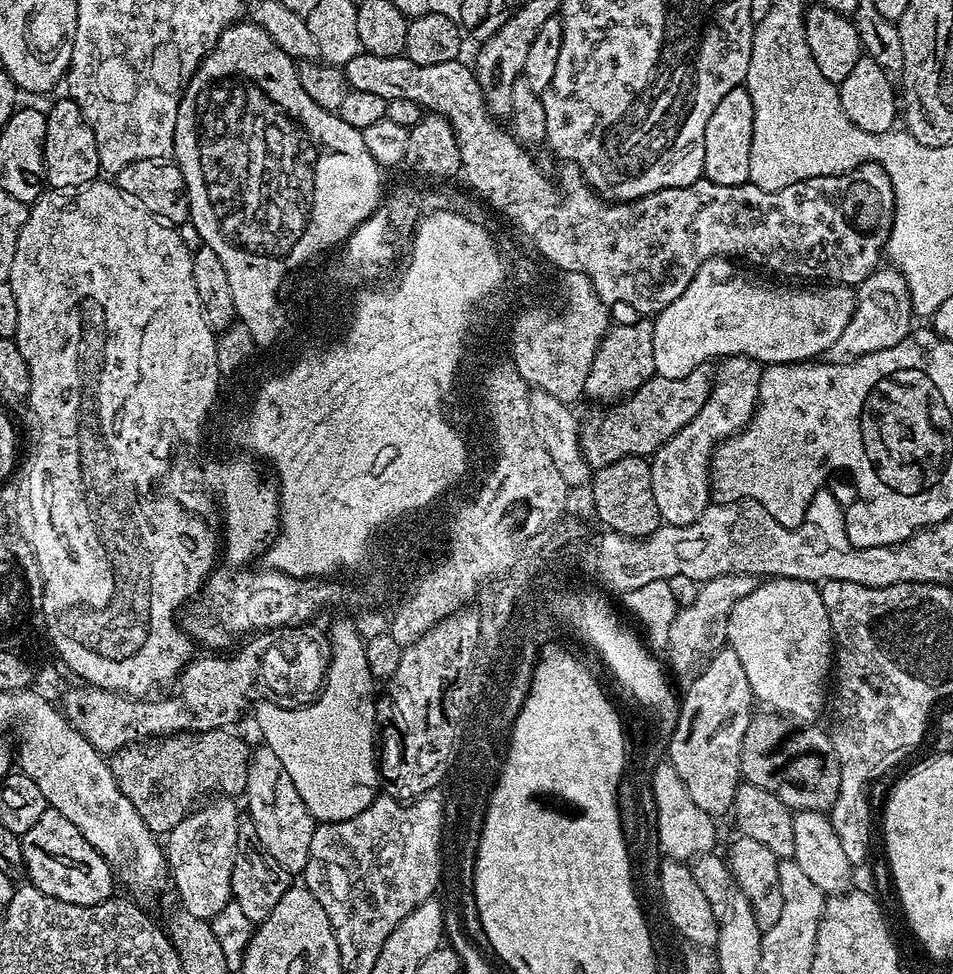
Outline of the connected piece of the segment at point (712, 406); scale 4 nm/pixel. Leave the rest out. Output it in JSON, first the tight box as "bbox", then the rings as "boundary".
{"bbox":[651,356,762,526],"boundary":[[[725,356],[715,365],[712,393],[706,398],[706,404],[698,410],[696,417],[678,434],[674,434],[660,445],[660,449],[651,457],[652,485],[654,502],[658,502],[658,514],[661,521],[674,526],[686,526],[704,513],[710,503],[710,465],[714,449],[722,440],[736,435],[742,428],[747,428],[760,402],[760,374],[762,365],[749,356]]]}

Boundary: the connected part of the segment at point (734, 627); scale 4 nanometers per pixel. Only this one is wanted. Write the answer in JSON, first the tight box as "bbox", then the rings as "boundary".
{"bbox":[726,576,834,722],"boundary":[[[777,576],[775,578],[765,579],[763,582],[757,583],[754,590],[750,590],[750,594],[746,594],[746,598],[742,598],[734,606],[734,610],[730,610],[728,618],[728,639],[726,641],[727,647],[734,650],[734,654],[738,654],[738,662],[742,662],[742,670],[746,670],[746,678],[752,687],[753,697],[757,701],[760,700],[765,709],[771,710],[785,718],[796,720],[808,720],[804,722],[812,722],[820,711],[825,711],[826,696],[824,700],[824,687],[829,687],[830,673],[834,668],[834,641],[832,638],[832,627],[830,626],[830,618],[826,614],[826,606],[822,602],[822,594],[819,587],[810,580],[795,580],[794,578],[782,578]]]}

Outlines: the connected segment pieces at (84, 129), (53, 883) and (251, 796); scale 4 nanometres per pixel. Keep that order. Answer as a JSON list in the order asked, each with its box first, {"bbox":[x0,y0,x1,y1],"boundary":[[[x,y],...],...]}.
[{"bbox":[44,98,101,190],"boundary":[[[71,98],[56,100],[46,112],[46,138],[44,139],[44,178],[52,190],[79,190],[101,175],[98,162],[98,142],[94,142],[94,130]]]},{"bbox":[20,807,113,906],"boundary":[[[48,807],[42,818],[20,837],[20,845],[27,879],[42,890],[42,894],[50,894],[50,898],[58,898],[58,902],[74,902],[74,906],[94,906],[113,899],[113,867],[58,810]]]},{"bbox":[243,746,317,874],"boundary":[[[267,746],[253,747],[248,758],[248,777],[243,795],[248,796],[247,819],[254,822],[254,830],[258,830],[258,842],[266,846],[266,854],[278,862],[289,874],[303,873],[310,842],[314,838],[317,820],[306,810],[306,802],[302,802],[302,794],[294,790],[294,782],[290,782],[290,774],[286,766],[282,766],[278,754]]]}]

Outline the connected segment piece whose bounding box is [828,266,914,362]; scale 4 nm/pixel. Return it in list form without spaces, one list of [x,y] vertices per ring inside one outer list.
[[[879,267],[857,285],[856,311],[851,316],[851,322],[842,330],[842,334],[828,351],[835,361],[847,362],[868,353],[889,349],[890,346],[896,346],[898,342],[906,340],[911,335],[914,313],[908,284],[900,272],[893,268],[885,268]]]

